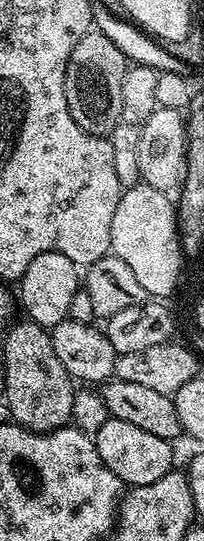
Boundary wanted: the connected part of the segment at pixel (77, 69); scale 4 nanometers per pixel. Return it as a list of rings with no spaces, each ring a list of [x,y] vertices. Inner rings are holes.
[[[95,28],[82,36],[68,63],[66,100],[70,116],[87,134],[111,135],[123,114],[123,80],[130,69],[128,57],[101,30]]]

